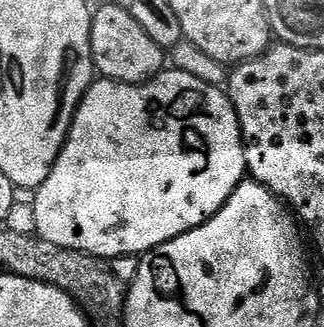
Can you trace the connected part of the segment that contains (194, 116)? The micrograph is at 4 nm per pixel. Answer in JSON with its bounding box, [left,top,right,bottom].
[34,69,248,260]

